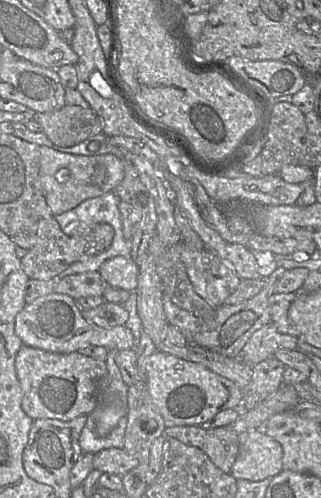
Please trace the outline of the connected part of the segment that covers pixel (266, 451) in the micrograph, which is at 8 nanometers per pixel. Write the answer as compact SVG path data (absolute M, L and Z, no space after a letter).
M249 429L238 435L239 451L230 474L251 482L273 478L283 470L281 444L263 429Z

